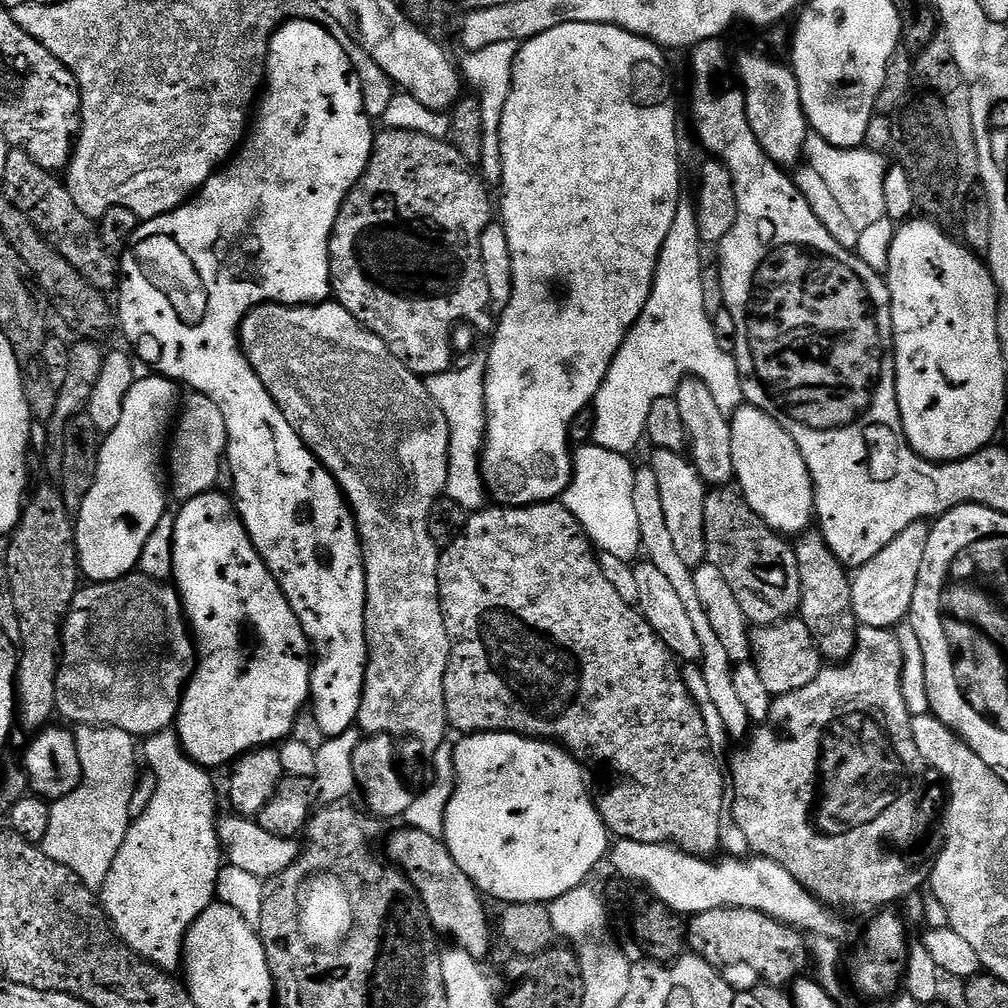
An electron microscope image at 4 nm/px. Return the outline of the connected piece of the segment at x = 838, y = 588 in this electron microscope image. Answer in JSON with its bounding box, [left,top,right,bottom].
[795,530,858,665]

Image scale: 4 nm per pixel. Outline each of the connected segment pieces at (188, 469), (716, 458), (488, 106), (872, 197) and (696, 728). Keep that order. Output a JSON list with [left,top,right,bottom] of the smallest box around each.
[[166,394,228,502],[674,378,734,486],[462,42,518,185],[804,131,886,232],[438,502,726,858]]

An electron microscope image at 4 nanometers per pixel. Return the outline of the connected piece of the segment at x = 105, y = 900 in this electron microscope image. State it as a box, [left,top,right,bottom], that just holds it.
[98,730,264,974]

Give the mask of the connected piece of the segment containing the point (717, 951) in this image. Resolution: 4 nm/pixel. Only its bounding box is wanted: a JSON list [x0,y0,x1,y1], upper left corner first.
[686,908,810,989]

